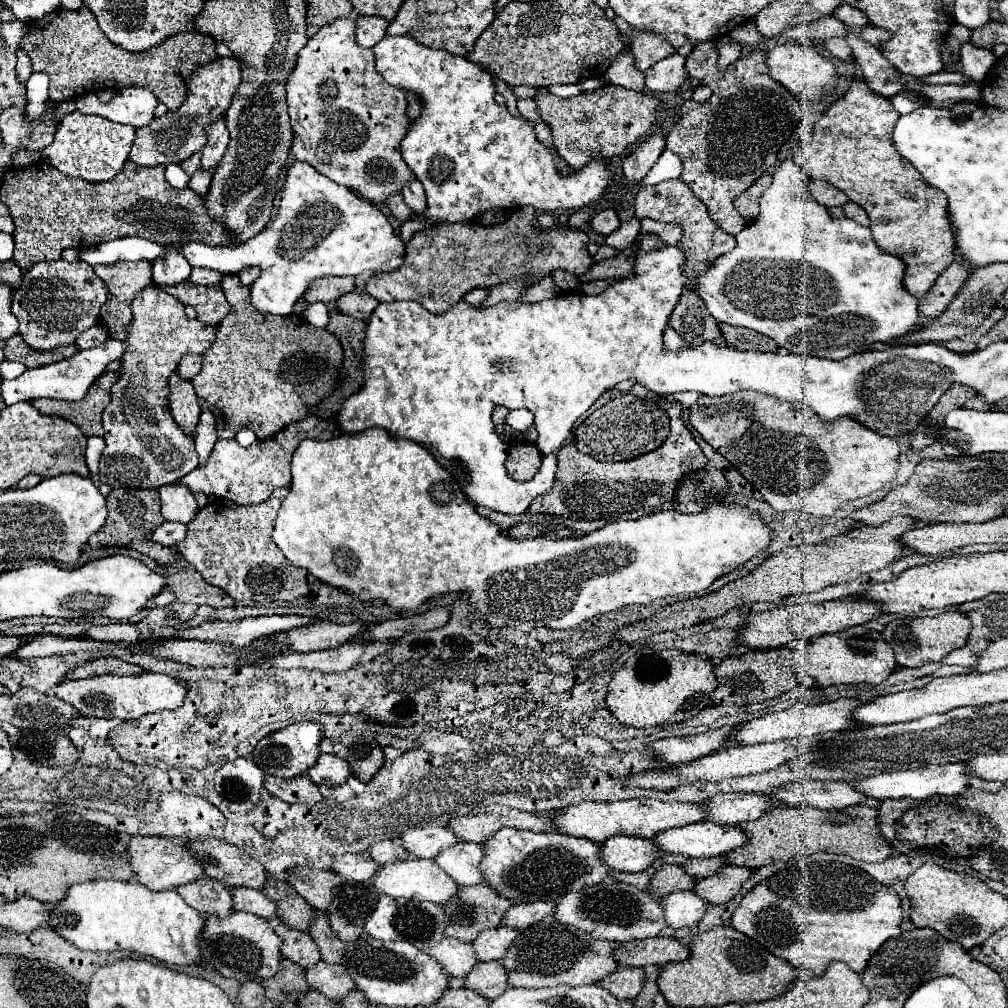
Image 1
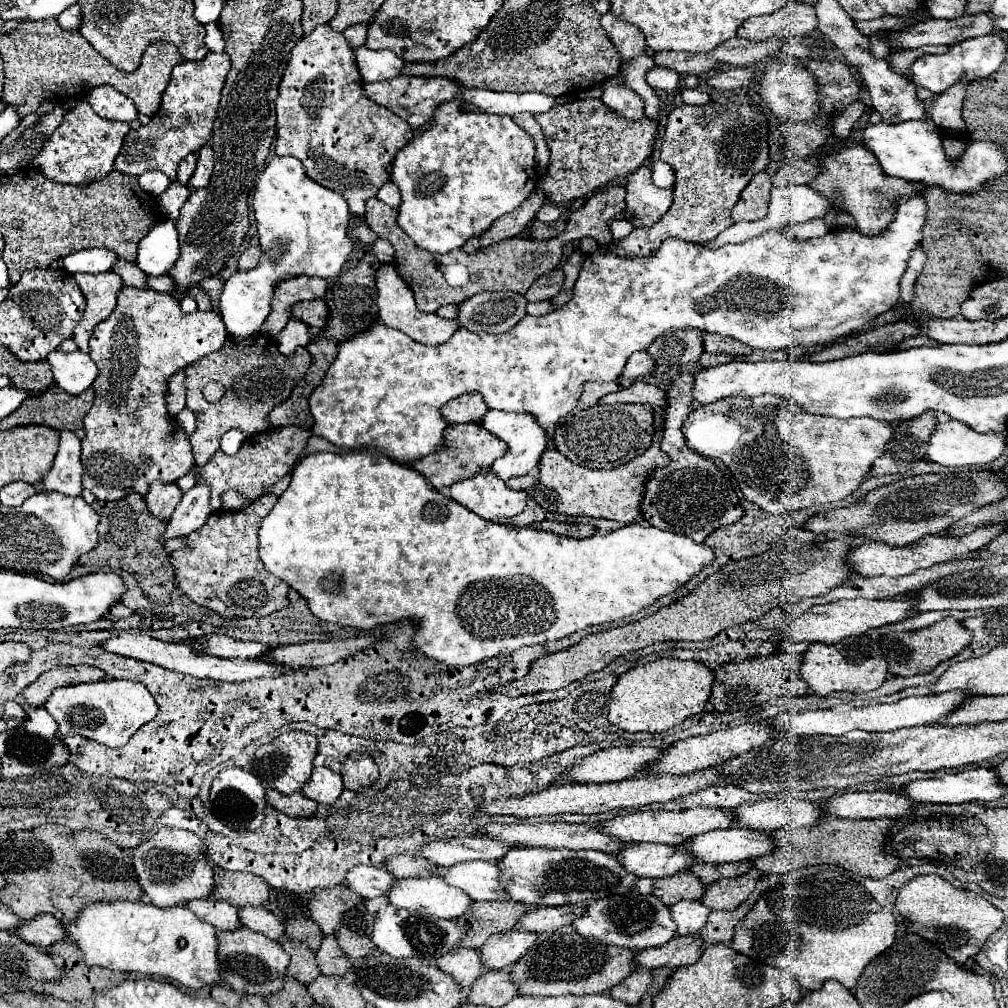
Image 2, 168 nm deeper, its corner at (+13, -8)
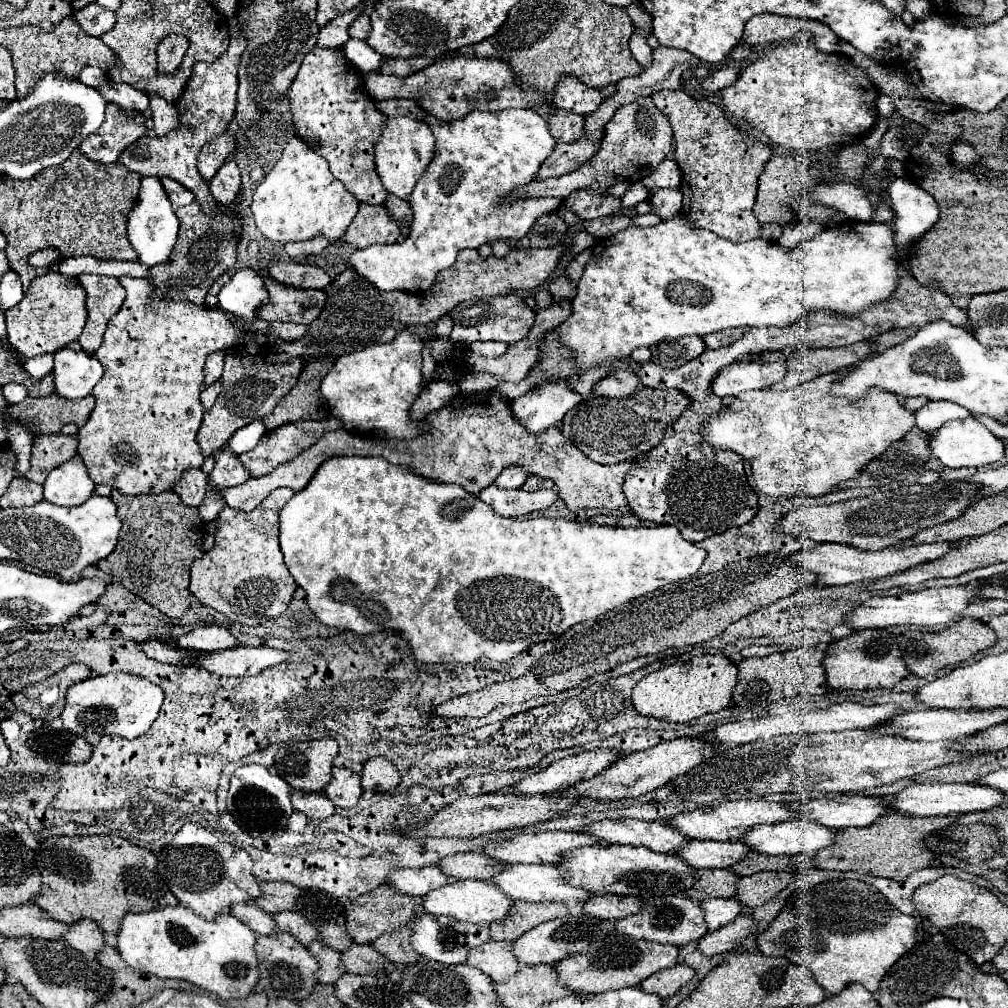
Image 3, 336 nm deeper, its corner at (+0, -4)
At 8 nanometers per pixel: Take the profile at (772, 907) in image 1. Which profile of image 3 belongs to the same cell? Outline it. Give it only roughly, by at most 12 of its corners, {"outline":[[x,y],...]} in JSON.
{"outline":[[859,879],[795,891],[757,935],[831,995],[875,993],[915,917]]}

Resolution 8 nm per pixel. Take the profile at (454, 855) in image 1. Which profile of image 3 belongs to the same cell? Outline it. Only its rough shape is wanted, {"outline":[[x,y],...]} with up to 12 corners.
{"outline":[[505,865],[491,879],[511,901],[585,901],[551,865]]}

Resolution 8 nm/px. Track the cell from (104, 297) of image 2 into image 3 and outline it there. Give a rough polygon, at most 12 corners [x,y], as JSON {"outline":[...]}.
{"outline":[[83,275],[89,317],[79,341],[99,349],[125,289],[115,277]]}

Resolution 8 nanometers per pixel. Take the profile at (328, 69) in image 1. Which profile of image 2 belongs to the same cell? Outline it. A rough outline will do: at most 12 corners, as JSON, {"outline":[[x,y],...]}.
{"outline":[[328,25],[292,51],[276,155],[350,213],[388,181],[412,129],[362,93]]}

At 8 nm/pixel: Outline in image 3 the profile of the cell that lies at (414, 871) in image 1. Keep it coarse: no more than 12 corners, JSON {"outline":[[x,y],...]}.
{"outline":[[465,879],[421,897],[431,915],[487,925],[509,913],[491,881]]}

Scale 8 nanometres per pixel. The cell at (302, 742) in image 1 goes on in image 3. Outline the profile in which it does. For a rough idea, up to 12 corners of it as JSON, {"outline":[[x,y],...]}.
{"outline":[[331,737],[277,751],[275,769],[293,789],[323,791],[337,743]]}

